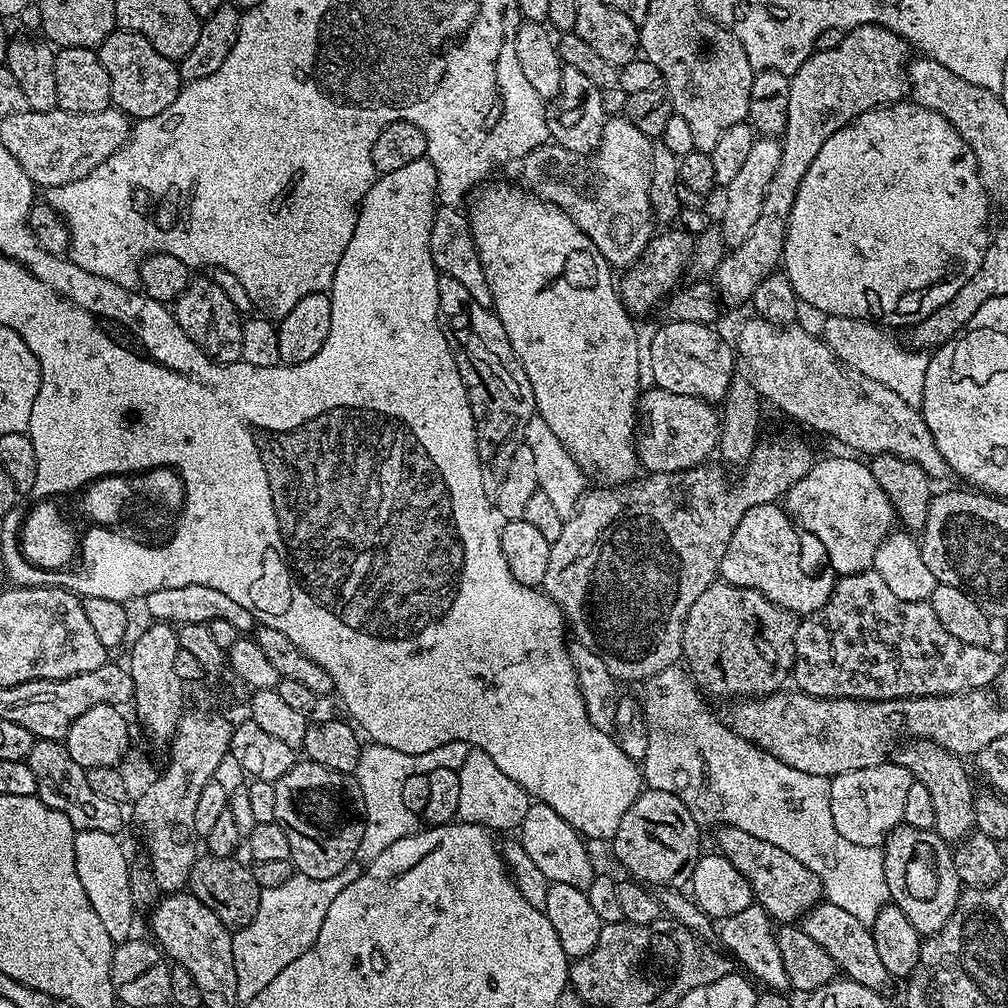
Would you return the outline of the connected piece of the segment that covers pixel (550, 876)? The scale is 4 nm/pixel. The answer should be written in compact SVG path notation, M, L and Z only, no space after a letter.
M532 802L518 829L518 839L521 846L530 854L530 858L537 864L538 870L546 874L546 878L553 884L574 886L587 890L594 875L592 856L588 853L589 845L585 837L562 818L562 814L550 810L550 806L539 802Z

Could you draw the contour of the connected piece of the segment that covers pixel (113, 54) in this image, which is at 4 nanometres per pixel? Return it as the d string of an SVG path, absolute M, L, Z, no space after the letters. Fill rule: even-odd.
M114 31L100 43L98 51L102 66L106 66L106 74L110 74L112 104L133 121L162 114L162 110L166 110L166 106L178 98L182 81L177 61L158 54L158 50L154 50L154 46L150 46L142 34Z

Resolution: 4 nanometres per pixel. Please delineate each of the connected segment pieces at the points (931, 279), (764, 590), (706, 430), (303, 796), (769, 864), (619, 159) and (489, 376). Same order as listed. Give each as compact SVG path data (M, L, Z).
M905 98L897 104L887 104L854 118L852 123L842 126L842 130L830 134L830 138L822 142L822 150L818 150L814 162L810 162L810 170L806 170L806 178L802 178L798 186L798 198L794 198L794 210L790 214L786 230L782 272L796 291L797 299L817 308L824 316L845 316L879 322L889 329L907 329L922 318L934 314L938 306L946 306L946 302L950 302L950 298L954 298L954 294L958 294L958 290L962 290L962 286L966 286L966 282L974 278L974 270L982 266L982 258L986 258L990 243L988 204L990 205L990 197L982 186L974 154L958 134L958 130L954 130L954 126L950 126L950 122L942 118L942 114L926 110L926 106Z
M779 503L754 506L742 514L742 522L738 522L738 530L734 530L730 544L726 546L726 554L722 554L718 576L725 584L758 590L770 602L797 614L807 614L822 607L838 579L838 573L828 560L826 546L822 546L814 534L797 527L793 517Z
M652 386L641 395L636 430L636 459L645 473L699 468L717 451L722 416L711 403L690 394L670 394Z
M301 759L293 768L286 770L275 782L278 814L276 822L282 826L286 839L290 841L292 867L301 876L310 878L334 878L342 874L357 859L358 842L362 842L364 829L364 803L362 790L355 775L318 766L318 762Z
M726 824L717 827L715 832L717 850L732 863L733 871L746 878L755 903L761 904L773 921L799 921L813 906L821 903L820 879L814 870L802 866L798 858L786 854L786 850L778 846L770 846L770 842L762 842L762 838L754 838L754 834L746 834L746 830L738 830L738 826Z
M618 115L604 121L600 144L590 156L592 168L587 168L584 164L572 164L573 153L552 142L526 154L524 159L519 161L518 168L521 178L524 179L523 187L527 191L539 199L557 204L586 233L590 242L598 246L602 258L606 258L608 265L613 269L623 270L644 253L658 228L650 194L653 143L653 137L642 134L642 130L634 126L634 122L630 122L623 115Z
M441 275L440 281L438 282L438 318L440 319L440 329L442 330L442 334L446 338L446 342L450 346L450 350L454 354L454 362L458 366L458 370L462 374L462 382L466 386L466 390L468 391L468 397L470 398L470 406L472 407L472 413L474 414L474 418L476 419L476 441L478 442L478 454L480 455L480 464L484 469L482 470L482 482L484 483L484 488L487 490L489 494L495 494L495 492L502 486L502 480L506 478L506 470L510 470L510 458L514 458L514 450L518 450L525 443L524 435L526 434L526 426L530 426L530 418L532 416L537 415L536 403L534 402L534 390L530 390L530 378L526 378L526 370L522 370L522 362L518 362L518 358L514 354L514 350L510 346L510 338L506 338L506 330L502 326L502 322L497 318L495 311L491 307L485 306L483 308L482 305L476 301L477 293L473 291L473 289L467 288L466 286L462 286L462 282L458 282L458 278L450 278L449 276Z

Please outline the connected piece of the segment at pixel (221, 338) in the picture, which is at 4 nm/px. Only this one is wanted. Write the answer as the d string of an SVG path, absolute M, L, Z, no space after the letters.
M200 274L189 279L186 290L177 298L174 305L174 315L178 326L205 352L210 359L219 364L239 364L243 361L242 354L242 313L226 298L226 290L214 282L211 275Z

